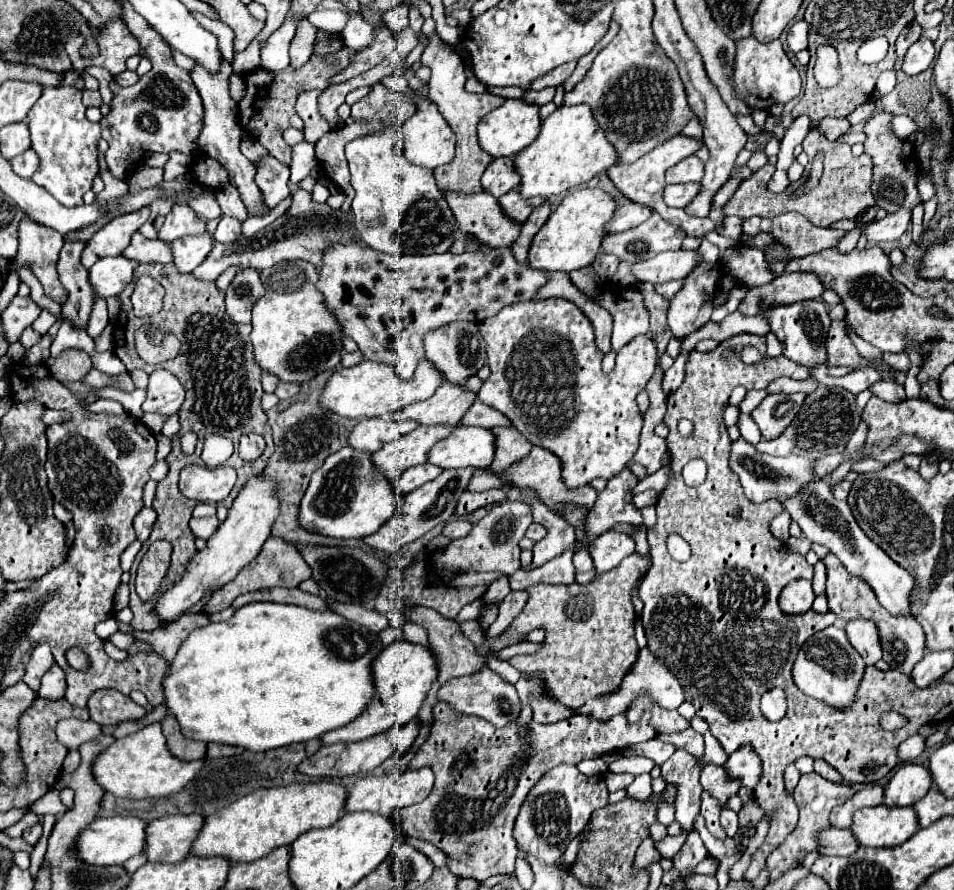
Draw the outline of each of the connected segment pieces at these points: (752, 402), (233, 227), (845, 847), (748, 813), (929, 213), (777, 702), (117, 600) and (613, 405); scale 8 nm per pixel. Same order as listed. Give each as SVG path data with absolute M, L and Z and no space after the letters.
M752 389L746 394L744 400L738 405L741 413L749 414L761 403L767 396L765 389Z
M222 217L218 223L218 229L214 233L214 239L218 243L232 243L236 241L236 237L240 235L240 221L236 221L234 217Z
M826 827L818 833L818 845L820 845L820 855L838 855L846 857L858 849L856 839L852 837L850 829L836 829L836 827Z
M754 798L743 805L738 813L739 826L752 828L762 819L764 810L754 801Z
M936 196L932 197L927 202L923 203L924 206L924 218L923 218L923 231L927 231L927 225L934 216L937 209L938 200Z
M770 689L762 697L762 713L770 721L780 721L786 713L786 695L782 689Z
M121 583L118 587L115 597L114 597L114 611L118 612L124 607L128 606L129 599L126 594L126 585Z
M540 299L502 309L496 317L480 323L480 333L486 341L490 377L478 391L484 405L498 409L512 421L516 429L538 447L548 449L562 461L562 481L568 489L590 485L592 479L612 479L618 475L638 451L638 435L642 415L636 405L636 395L646 387L656 367L656 343L652 335L638 335L618 353L616 369L610 375L602 373L602 351L594 341L590 319L568 299Z

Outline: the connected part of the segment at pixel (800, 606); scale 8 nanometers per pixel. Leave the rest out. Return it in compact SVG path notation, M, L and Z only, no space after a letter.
M792 581L792 585L786 585L780 593L780 609L786 615L800 615L810 611L814 601L814 591L810 581Z

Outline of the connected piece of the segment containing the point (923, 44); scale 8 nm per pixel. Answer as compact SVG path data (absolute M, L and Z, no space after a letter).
M920 39L918 41L918 49L908 49L902 61L900 71L904 71L906 75L918 75L922 71L926 71L930 67L930 63L934 61L934 45L928 39Z

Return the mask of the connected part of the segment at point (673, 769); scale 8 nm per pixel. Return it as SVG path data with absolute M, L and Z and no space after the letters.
M678 749L666 763L660 765L660 771L664 781L676 787L676 821L688 831L692 831L694 817L700 811L700 765L696 765L696 761L688 757L688 753Z

